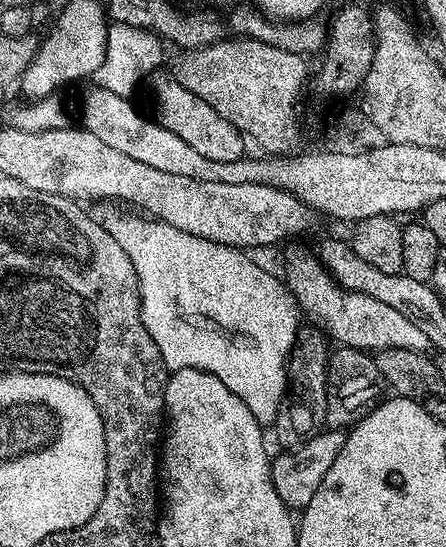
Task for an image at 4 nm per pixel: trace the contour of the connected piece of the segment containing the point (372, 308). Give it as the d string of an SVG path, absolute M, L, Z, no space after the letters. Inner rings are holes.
M300 251L289 257L286 286L296 298L296 306L300 308L303 318L311 326L325 332L333 344L369 353L390 350L424 353L429 350L426 333L422 333L414 321L406 321L398 309L390 309L390 305L382 305L382 301L374 301L374 297L345 291L336 284L313 252L311 255L308 251Z

